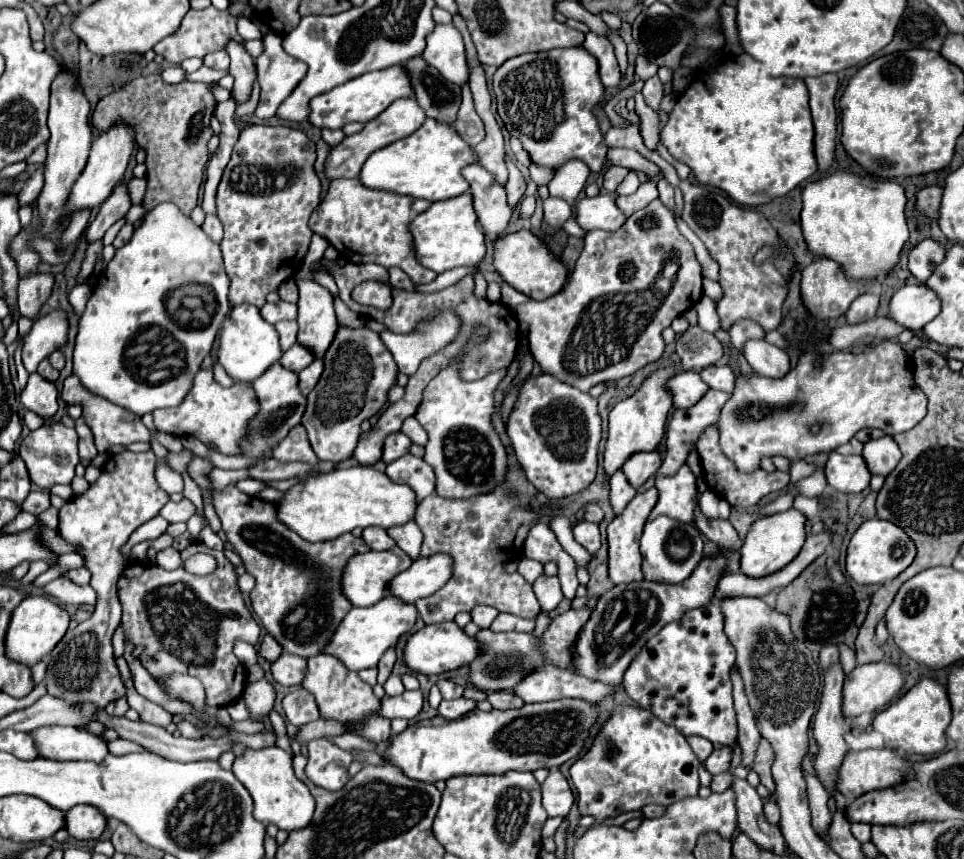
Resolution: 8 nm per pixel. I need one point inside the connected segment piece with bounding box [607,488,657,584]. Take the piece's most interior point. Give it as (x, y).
(624, 533)

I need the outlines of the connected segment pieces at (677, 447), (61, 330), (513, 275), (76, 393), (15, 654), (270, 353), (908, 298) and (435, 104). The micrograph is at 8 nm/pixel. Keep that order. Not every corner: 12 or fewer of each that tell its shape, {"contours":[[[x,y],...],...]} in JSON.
{"contours":[[[727,392],[673,410],[667,454],[657,474],[675,474],[705,428],[717,422]],[[53,310],[35,320],[25,338],[23,364],[33,374],[41,360],[61,350],[69,318]],[[531,230],[495,240],[495,268],[531,300],[561,292],[569,266]],[[75,374],[61,398],[79,404],[103,454],[115,444],[149,442],[141,416],[95,396]],[[47,596],[13,612],[7,656],[33,666],[69,628],[69,612]],[[239,304],[221,328],[219,364],[253,382],[283,356],[275,326]],[[925,284],[891,298],[889,316],[921,330],[939,314],[939,296]],[[421,56],[407,62],[415,100],[429,118],[455,122],[461,88]]]}

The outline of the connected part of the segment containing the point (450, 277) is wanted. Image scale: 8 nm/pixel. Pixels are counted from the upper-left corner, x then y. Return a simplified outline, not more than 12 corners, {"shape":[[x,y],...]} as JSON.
{"shape":[[477,266],[455,268],[437,276],[429,284],[415,284],[417,292],[435,292],[447,288],[467,274]]}

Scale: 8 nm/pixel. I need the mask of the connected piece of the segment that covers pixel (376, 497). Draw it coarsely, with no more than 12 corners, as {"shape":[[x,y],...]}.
{"shape":[[373,466],[307,476],[277,518],[309,542],[415,516]]}

